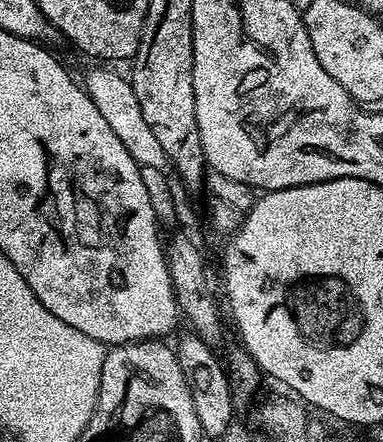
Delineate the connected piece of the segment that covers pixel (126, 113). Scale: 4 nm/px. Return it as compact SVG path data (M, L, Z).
M97 67L101 69L89 69L83 77L83 88L85 93L99 107L99 115L107 119L111 131L119 135L123 147L131 155L131 159L137 161L140 167L155 167L156 169L168 170L170 168L167 151L163 151L159 139L155 139L155 131L147 127L147 119L143 119L143 111L139 107L139 99L135 99L132 80L120 77L113 67Z

